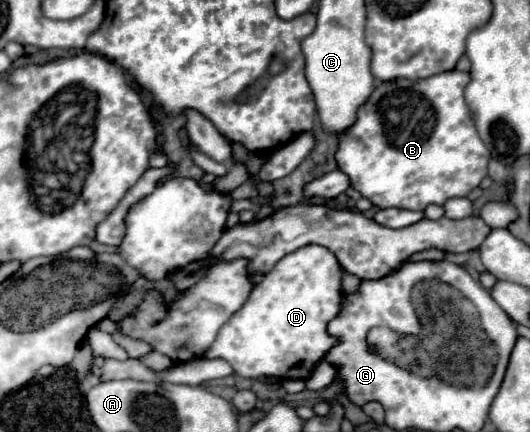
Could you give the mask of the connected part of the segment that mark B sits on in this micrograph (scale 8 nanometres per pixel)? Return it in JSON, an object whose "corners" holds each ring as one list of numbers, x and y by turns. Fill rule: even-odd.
{"corners":[[458,70,440,72,422,80,396,78,380,82,356,112,356,122,338,134,336,164,340,172,348,174,350,186,378,208,406,210,424,210,430,204,444,204,448,198,466,196,474,190,486,176,490,154,468,114,464,100,464,86,468,82,470,74]]}

